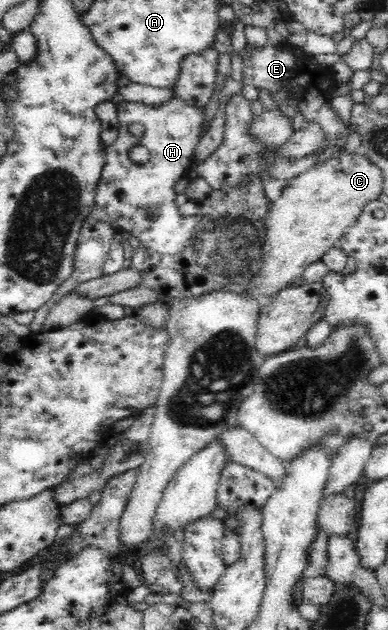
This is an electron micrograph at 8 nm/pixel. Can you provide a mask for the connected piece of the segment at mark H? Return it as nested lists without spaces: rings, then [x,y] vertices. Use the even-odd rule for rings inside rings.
[[[172,97],[160,106],[124,100],[116,107],[119,135],[106,149],[106,165],[96,185],[95,203],[106,209],[117,230],[136,237],[152,252],[180,253],[188,245],[198,220],[195,216],[184,217],[180,213],[178,204],[174,202],[177,195],[174,185],[187,176],[194,163],[194,149],[204,135],[205,110],[179,97]],[[132,123],[144,125],[143,138],[131,135]],[[134,146],[146,146],[150,150],[151,156],[146,163],[138,164],[130,160],[129,152]]]

